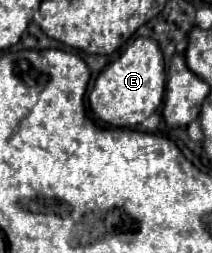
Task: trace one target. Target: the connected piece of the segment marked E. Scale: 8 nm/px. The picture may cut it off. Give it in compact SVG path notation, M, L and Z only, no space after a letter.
M136 37L124 47L120 57L98 75L88 103L94 116L108 125L136 127L158 109L164 91L166 73L160 45L150 37Z

